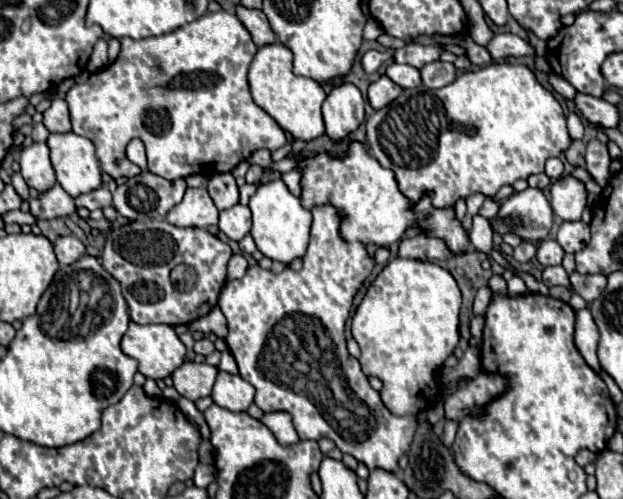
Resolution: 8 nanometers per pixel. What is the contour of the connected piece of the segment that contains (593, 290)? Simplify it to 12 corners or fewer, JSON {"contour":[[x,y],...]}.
{"contour":[[574,272],[574,292],[588,304],[606,288],[606,276]]}

